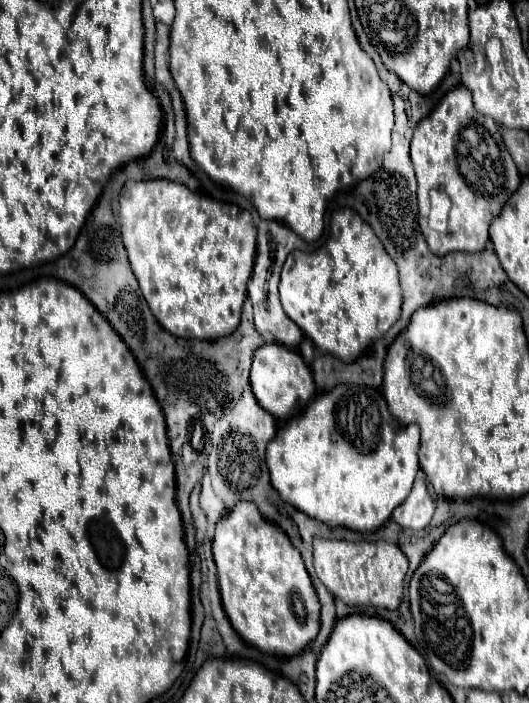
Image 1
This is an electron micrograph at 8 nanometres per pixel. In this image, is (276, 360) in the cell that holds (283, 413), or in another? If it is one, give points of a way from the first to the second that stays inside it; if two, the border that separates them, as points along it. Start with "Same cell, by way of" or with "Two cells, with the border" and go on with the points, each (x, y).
Same cell, by way of (274, 404), (276, 377)

